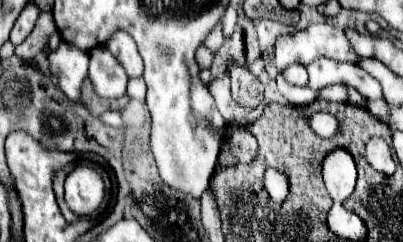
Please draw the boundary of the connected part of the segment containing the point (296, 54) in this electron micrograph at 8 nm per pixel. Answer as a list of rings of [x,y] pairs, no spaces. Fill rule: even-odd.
[[[311,24],[303,32],[281,36],[275,44],[275,66],[283,72],[291,64],[311,64],[317,58],[331,58],[337,62],[359,62],[343,30],[329,24]]]

